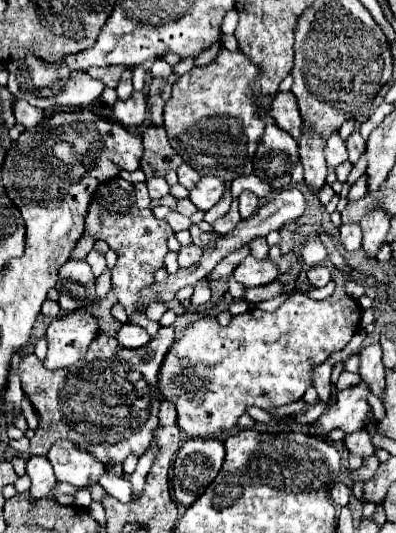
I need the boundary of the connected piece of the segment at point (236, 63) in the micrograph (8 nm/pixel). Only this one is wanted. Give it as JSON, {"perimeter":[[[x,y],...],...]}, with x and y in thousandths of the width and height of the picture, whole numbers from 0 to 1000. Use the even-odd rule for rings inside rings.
{"perimeter":[[[553,96],[538,118],[518,126],[487,126],[477,137],[447,148],[437,159],[437,178],[417,193],[417,246],[427,253],[432,276],[462,295],[472,310],[482,310],[508,332],[538,328],[568,343],[583,343],[604,332],[639,328],[639,295],[644,280],[664,257],[664,242],[689,235],[684,220],[684,189],[694,178],[654,178],[634,167],[634,156],[654,144],[654,126],[639,122],[609,96]]]}

